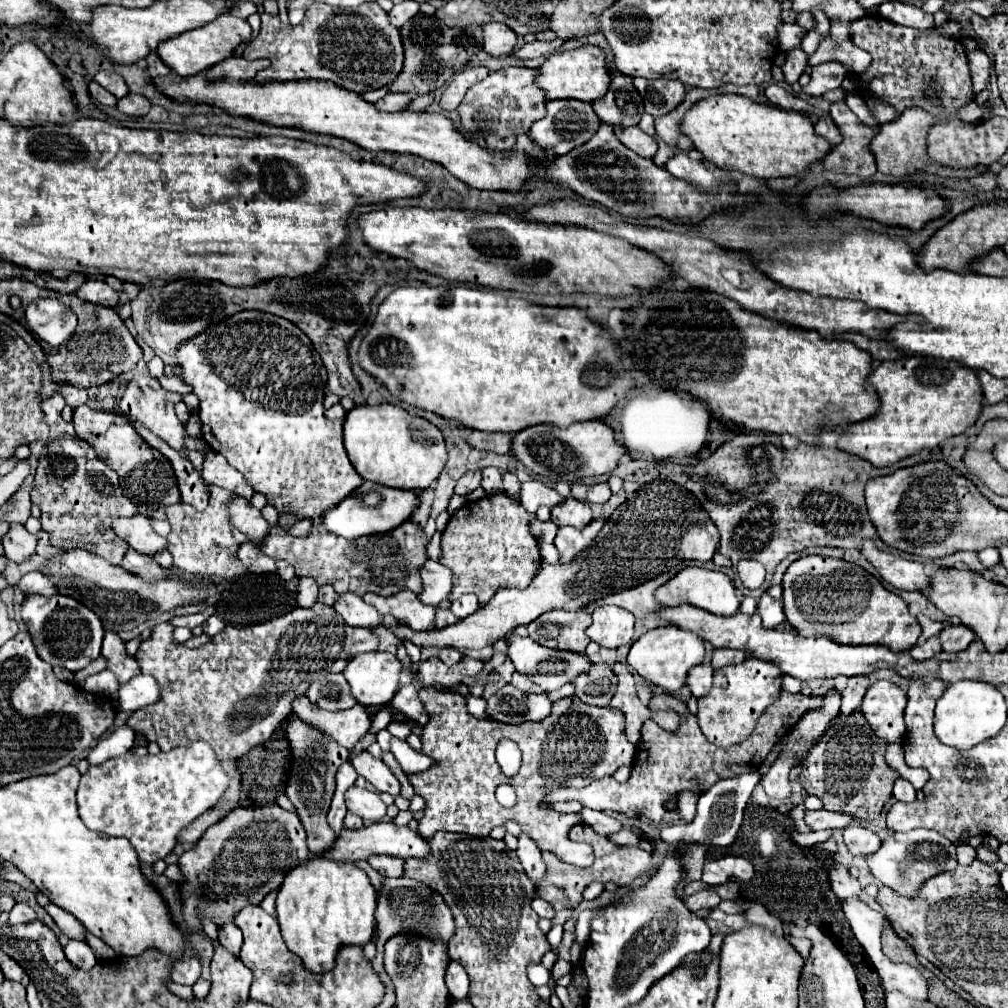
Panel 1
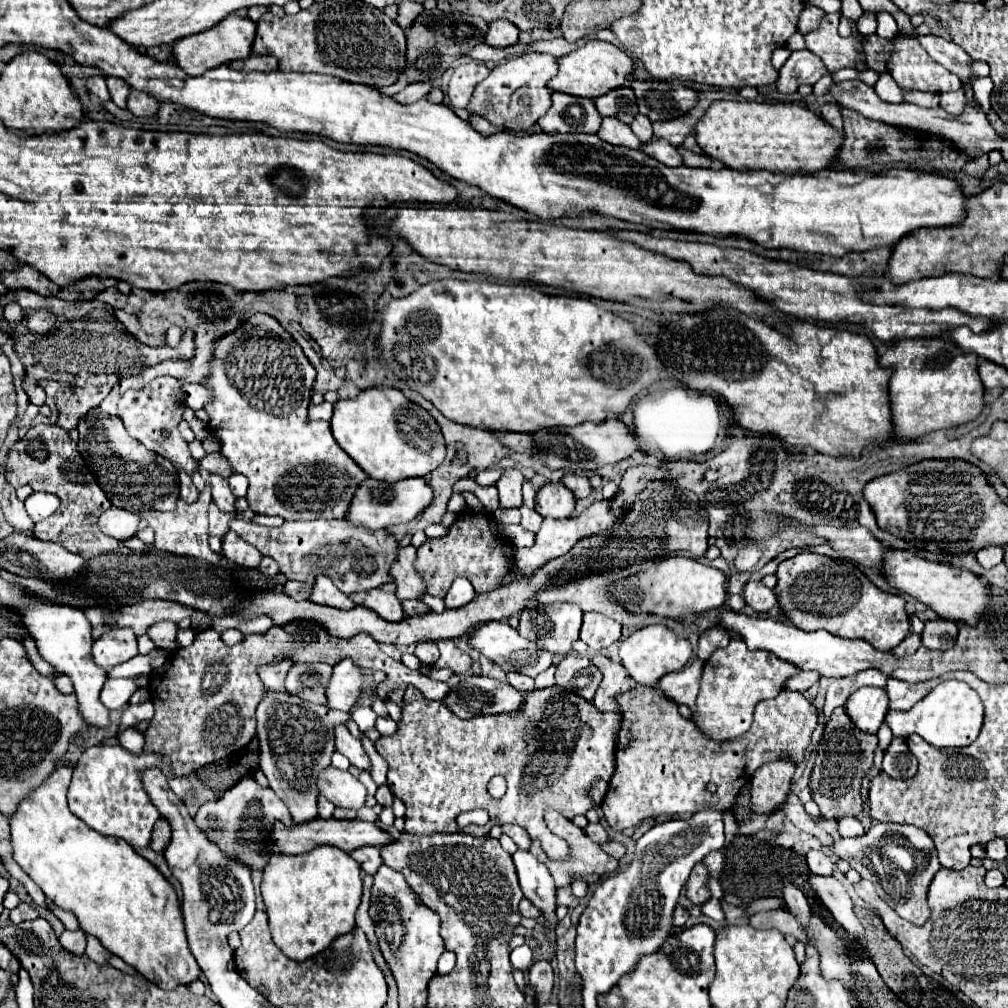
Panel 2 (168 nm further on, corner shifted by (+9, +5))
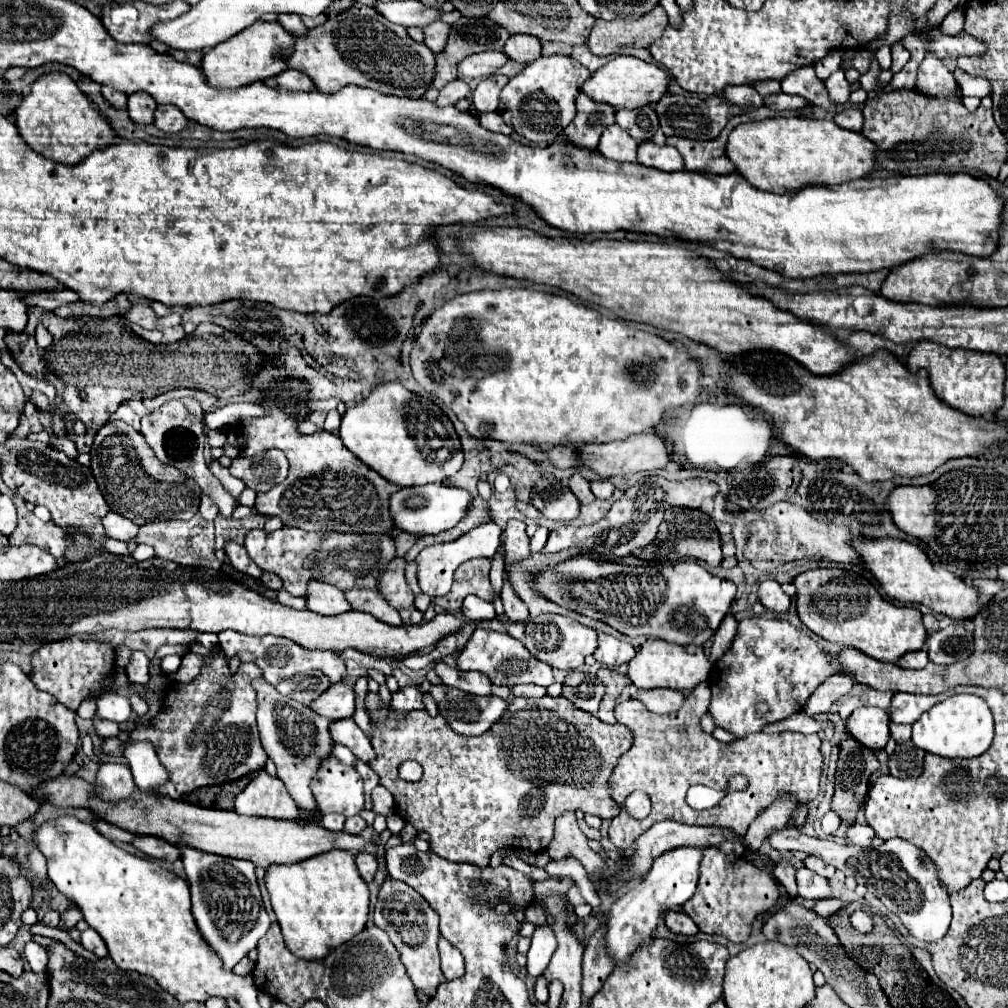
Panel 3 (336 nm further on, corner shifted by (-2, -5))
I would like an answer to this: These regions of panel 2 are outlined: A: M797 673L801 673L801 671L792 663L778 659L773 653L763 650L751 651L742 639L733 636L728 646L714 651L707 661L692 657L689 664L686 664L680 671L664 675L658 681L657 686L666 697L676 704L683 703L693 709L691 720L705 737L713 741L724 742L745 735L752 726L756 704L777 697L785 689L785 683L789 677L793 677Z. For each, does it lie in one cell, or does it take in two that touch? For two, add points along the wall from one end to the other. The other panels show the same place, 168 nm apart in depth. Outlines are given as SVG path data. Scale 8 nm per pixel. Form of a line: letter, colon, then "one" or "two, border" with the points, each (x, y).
A: two, border (705, 662), (702, 667), (693, 709)

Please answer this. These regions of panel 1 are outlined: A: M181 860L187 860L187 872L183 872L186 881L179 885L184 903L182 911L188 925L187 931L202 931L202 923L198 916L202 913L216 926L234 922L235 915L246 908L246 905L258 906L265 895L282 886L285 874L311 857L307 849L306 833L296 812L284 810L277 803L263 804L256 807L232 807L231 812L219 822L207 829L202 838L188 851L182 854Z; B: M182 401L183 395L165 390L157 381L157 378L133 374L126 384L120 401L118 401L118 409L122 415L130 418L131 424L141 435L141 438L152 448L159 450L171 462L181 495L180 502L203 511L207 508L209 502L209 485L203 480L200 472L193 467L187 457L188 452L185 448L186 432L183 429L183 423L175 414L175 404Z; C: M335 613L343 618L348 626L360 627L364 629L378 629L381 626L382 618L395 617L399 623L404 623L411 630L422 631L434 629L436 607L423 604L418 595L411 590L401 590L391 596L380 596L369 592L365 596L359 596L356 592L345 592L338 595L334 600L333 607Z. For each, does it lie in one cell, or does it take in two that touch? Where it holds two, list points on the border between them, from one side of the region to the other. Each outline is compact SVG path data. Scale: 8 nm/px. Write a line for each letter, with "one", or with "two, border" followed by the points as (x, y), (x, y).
A: one
B: two, border (130, 419), (135, 419), (187, 458)
C: two, border (361, 597), (372, 606), (383, 617)

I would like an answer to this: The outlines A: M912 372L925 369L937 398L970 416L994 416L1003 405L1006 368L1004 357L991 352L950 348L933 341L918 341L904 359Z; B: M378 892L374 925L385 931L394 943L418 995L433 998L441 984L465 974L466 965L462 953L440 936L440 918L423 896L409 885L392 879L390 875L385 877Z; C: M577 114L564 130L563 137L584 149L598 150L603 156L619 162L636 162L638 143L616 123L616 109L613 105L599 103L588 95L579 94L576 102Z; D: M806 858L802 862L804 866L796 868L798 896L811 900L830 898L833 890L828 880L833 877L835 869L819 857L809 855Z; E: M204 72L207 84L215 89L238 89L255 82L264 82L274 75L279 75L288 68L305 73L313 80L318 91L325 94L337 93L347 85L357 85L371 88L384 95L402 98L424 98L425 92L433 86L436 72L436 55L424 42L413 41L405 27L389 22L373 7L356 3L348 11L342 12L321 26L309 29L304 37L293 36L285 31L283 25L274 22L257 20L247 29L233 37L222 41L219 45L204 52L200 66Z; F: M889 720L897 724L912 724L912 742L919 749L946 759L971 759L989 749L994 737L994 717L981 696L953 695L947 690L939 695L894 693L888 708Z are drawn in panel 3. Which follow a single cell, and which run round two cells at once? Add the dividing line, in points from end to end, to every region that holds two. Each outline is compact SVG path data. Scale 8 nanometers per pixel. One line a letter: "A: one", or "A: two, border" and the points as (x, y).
A: one
B: two, border (439, 935), (437, 939), (439, 965), (442, 973), (448, 980)
C: two, border (615, 122), (610, 124), (600, 134), (596, 146), (597, 149)
D: two, border (803, 866), (821, 874), (827, 880)
E: two, border (294, 36), (293, 49), (286, 57), (288, 67)
F: two, border (951, 693), (943, 700), (930, 706), (912, 724)

